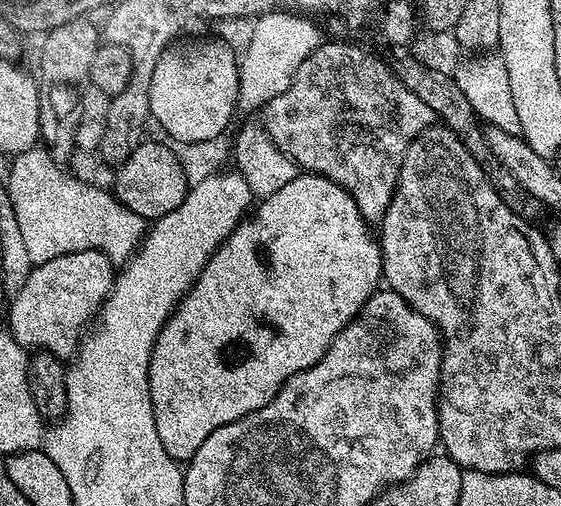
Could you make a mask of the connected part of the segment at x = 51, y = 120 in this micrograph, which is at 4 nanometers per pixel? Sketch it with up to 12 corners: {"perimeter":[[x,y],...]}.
{"perimeter":[[52,27],[39,56],[40,139],[70,161],[99,32]]}

